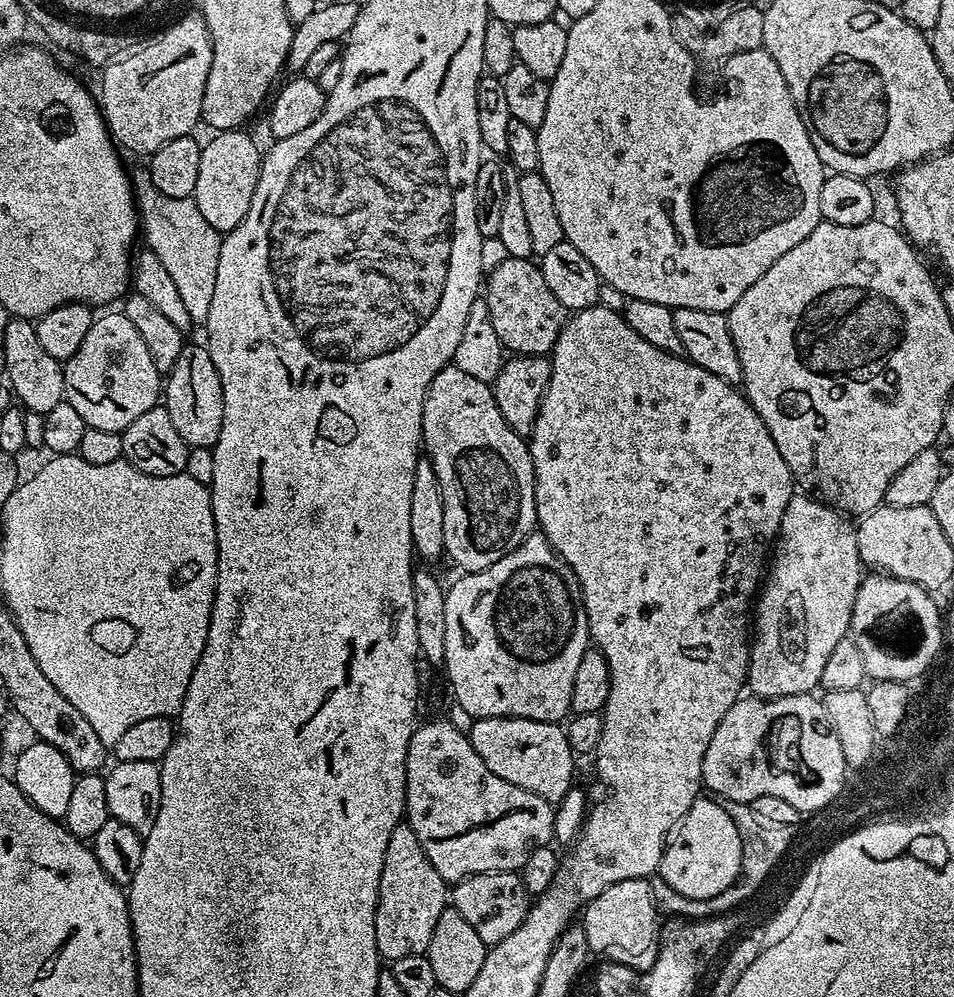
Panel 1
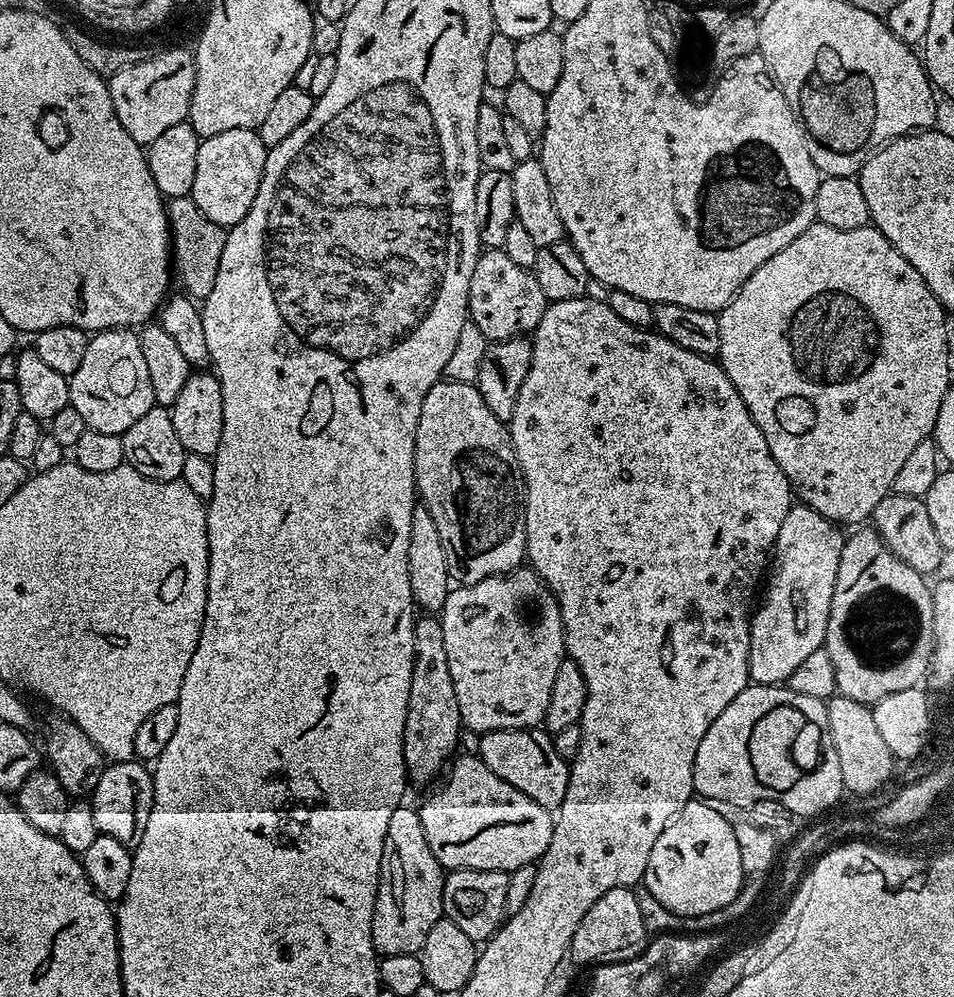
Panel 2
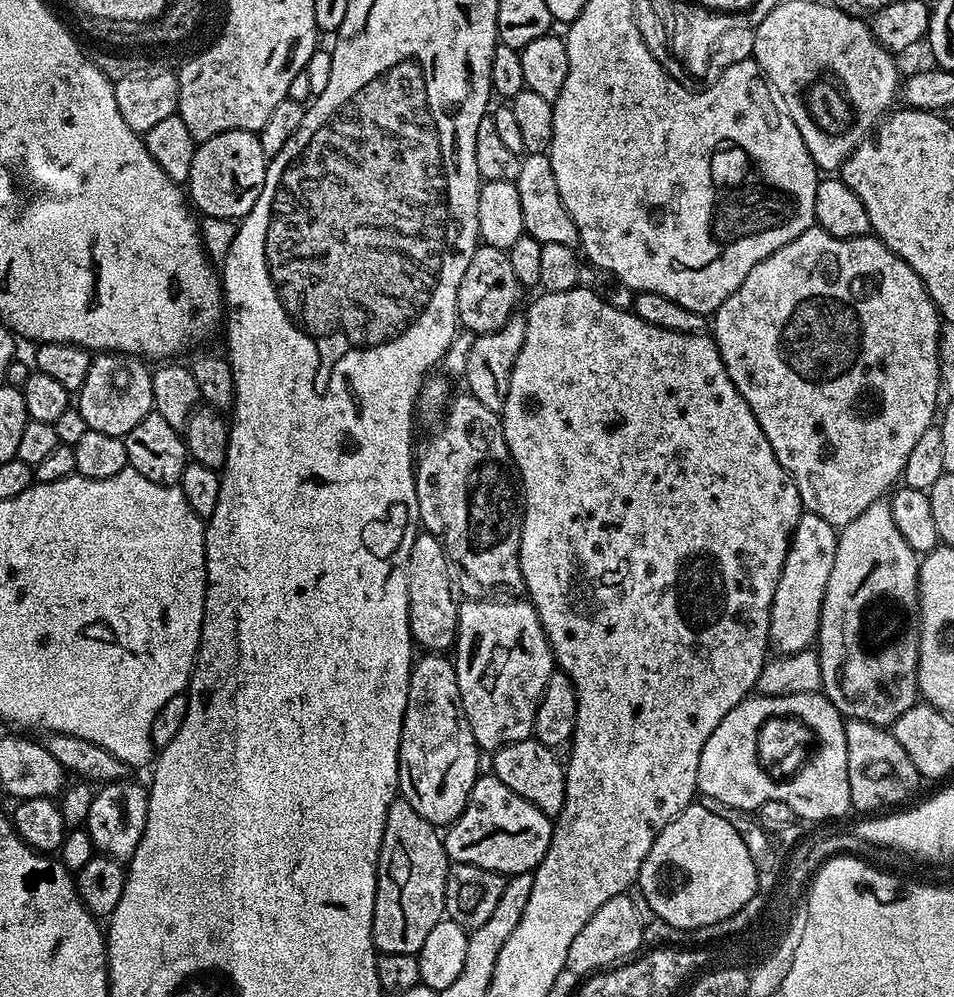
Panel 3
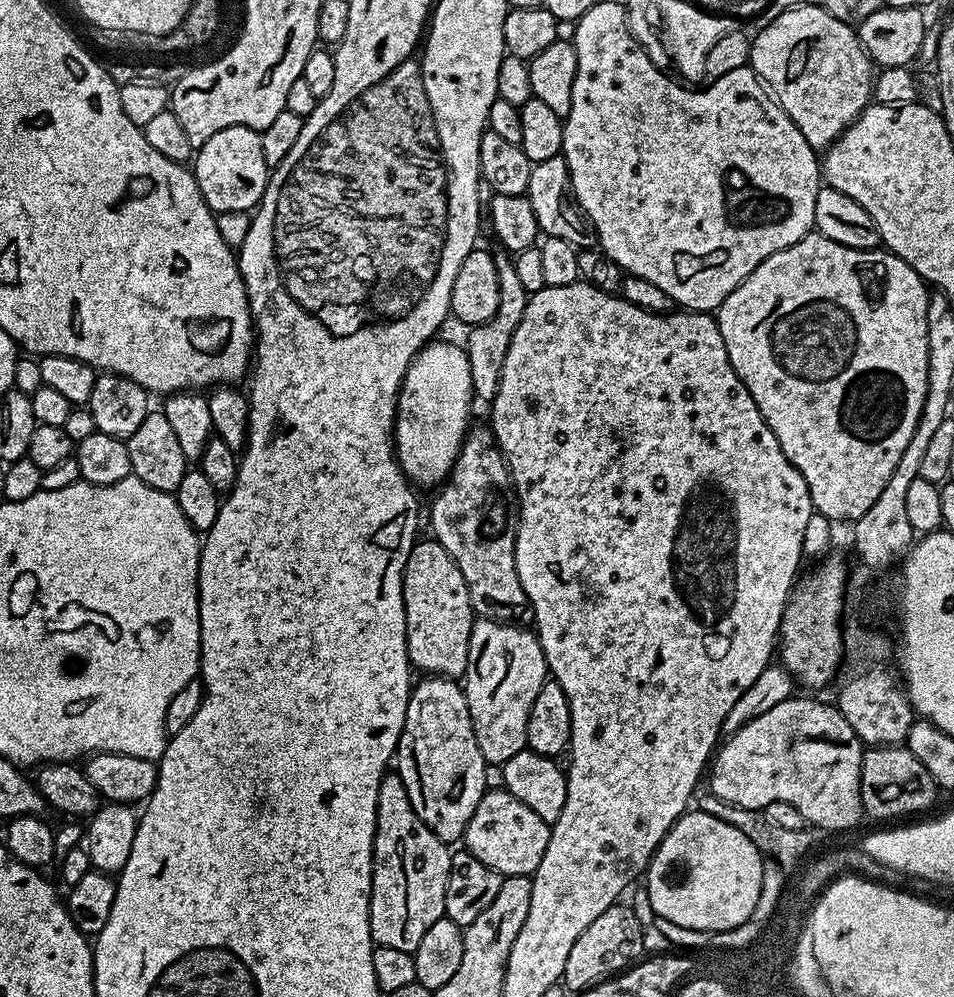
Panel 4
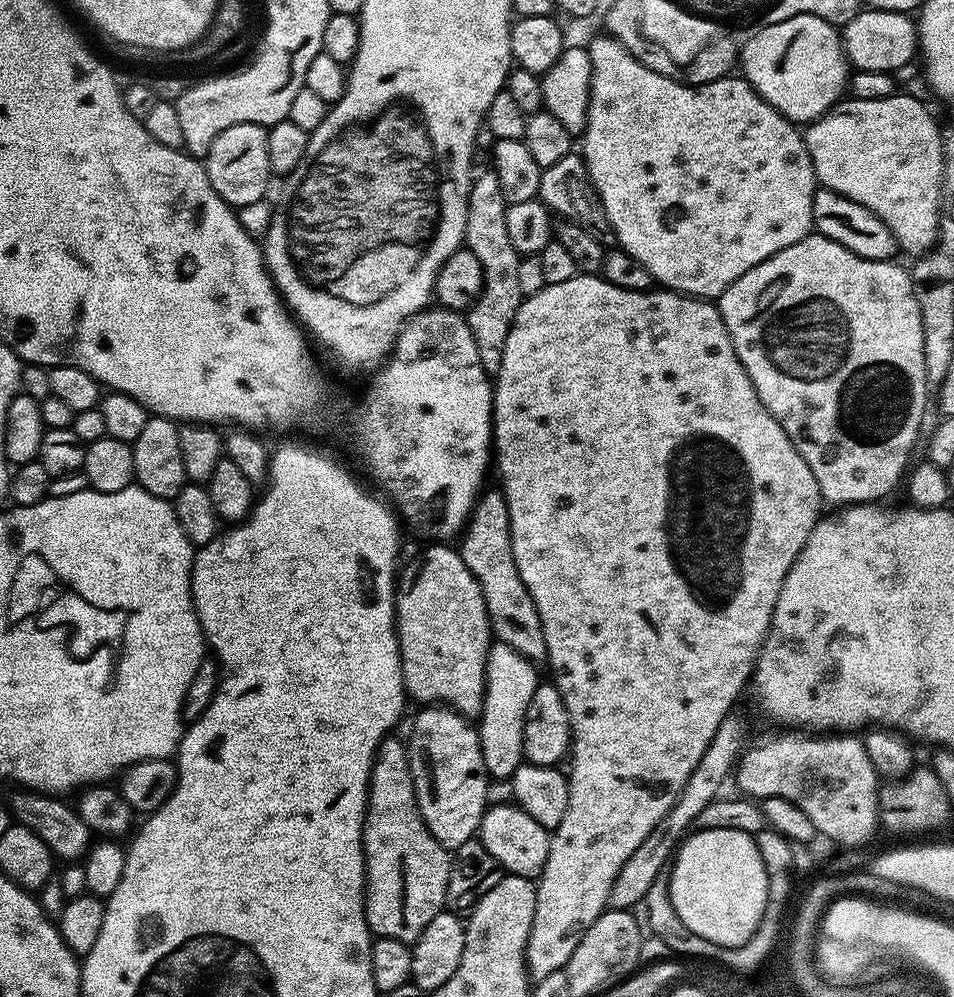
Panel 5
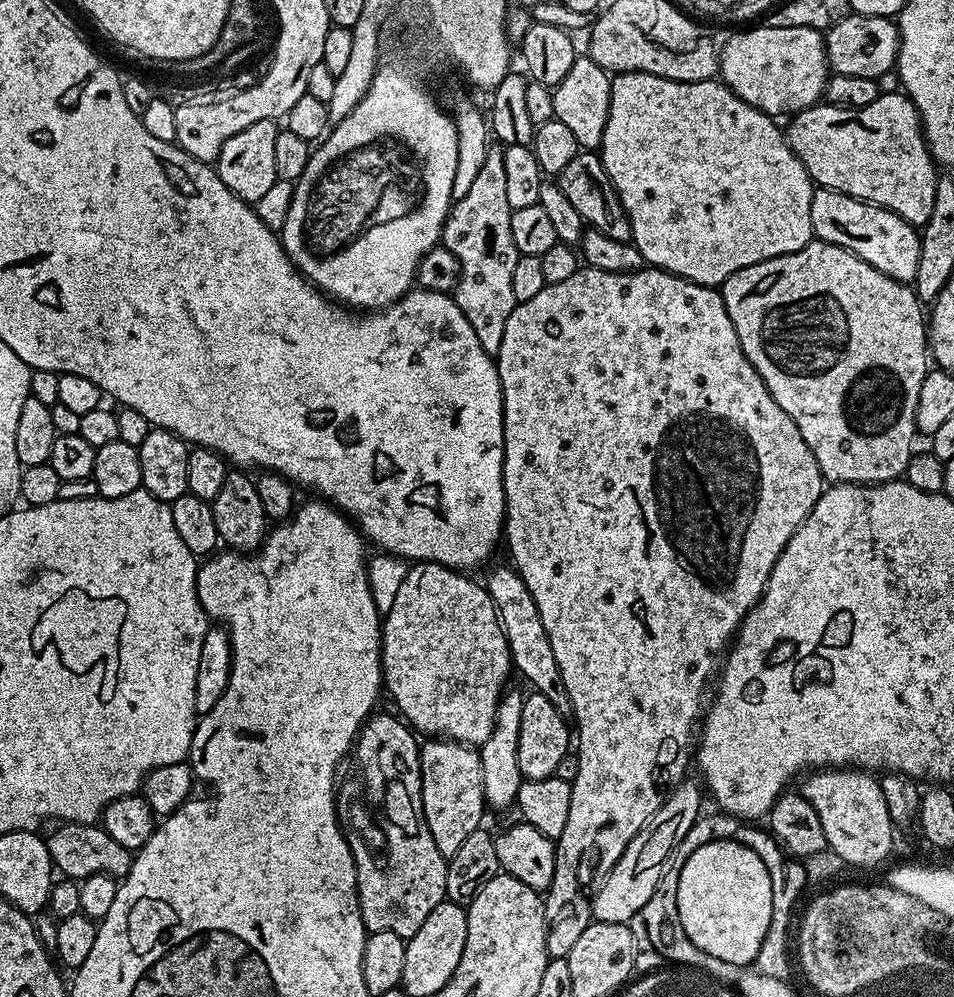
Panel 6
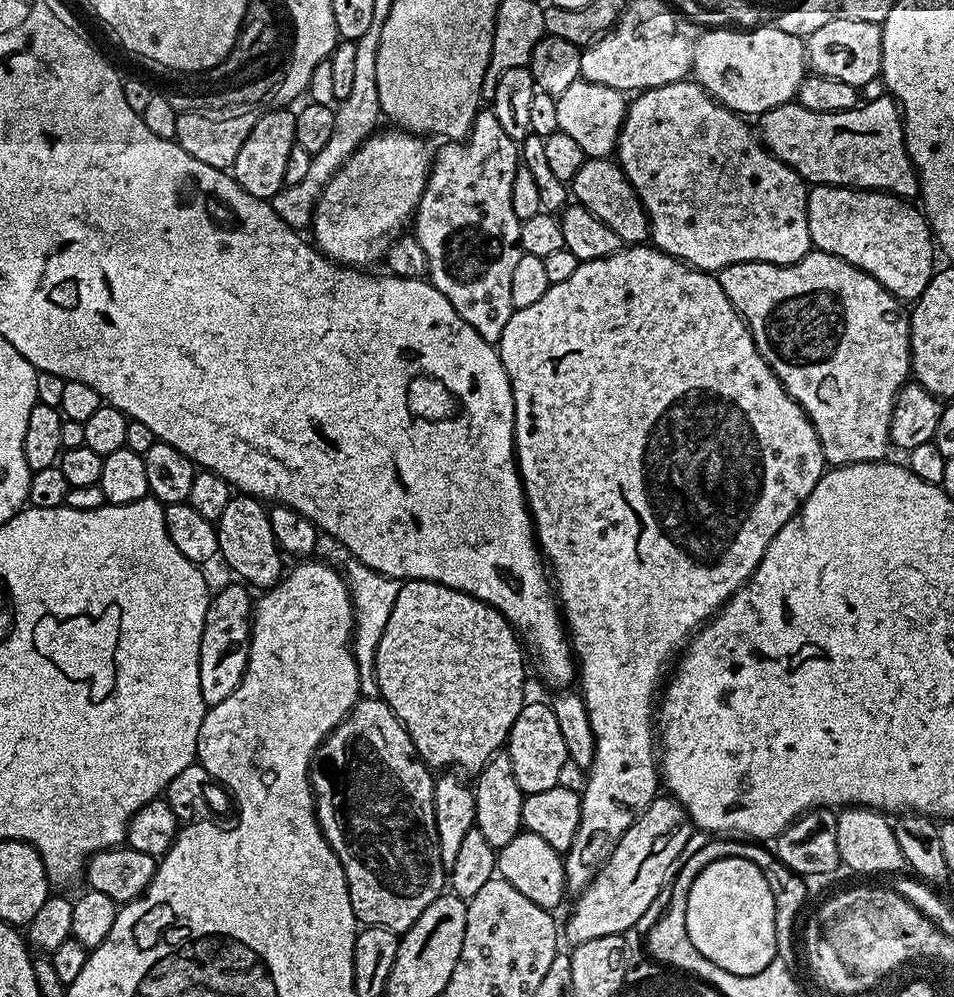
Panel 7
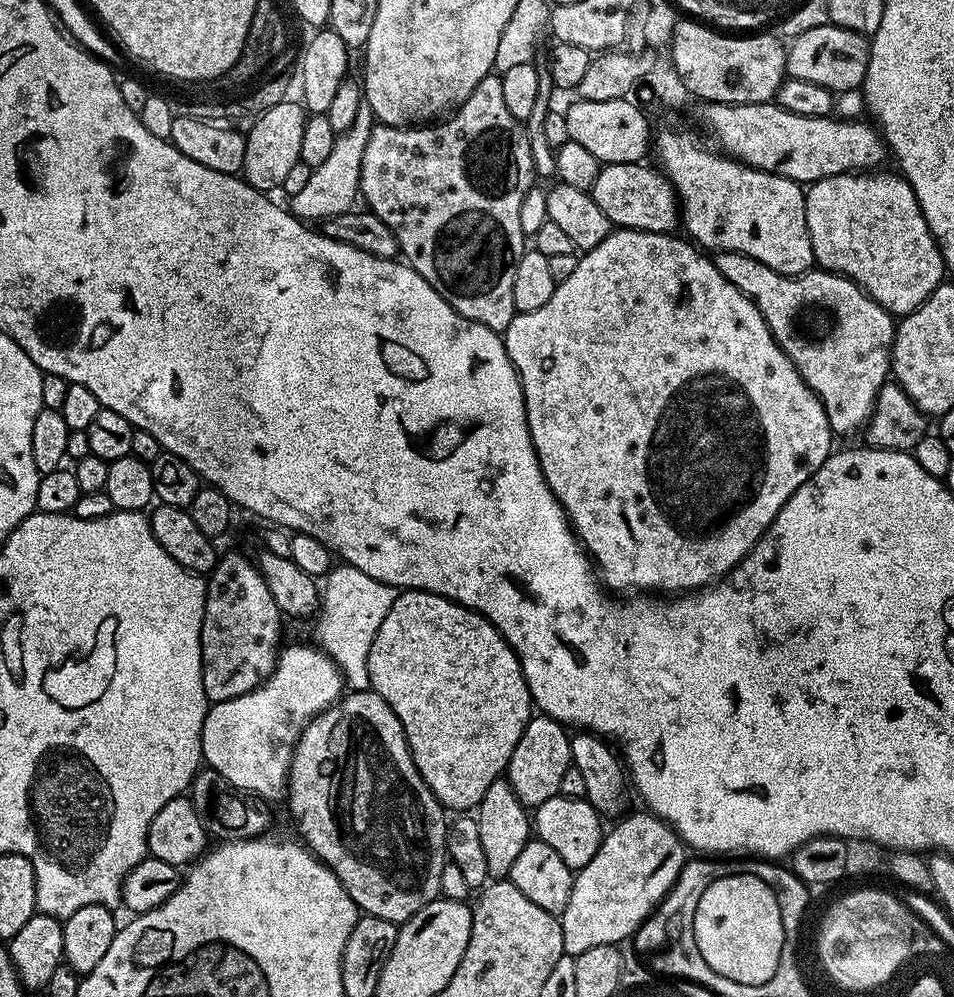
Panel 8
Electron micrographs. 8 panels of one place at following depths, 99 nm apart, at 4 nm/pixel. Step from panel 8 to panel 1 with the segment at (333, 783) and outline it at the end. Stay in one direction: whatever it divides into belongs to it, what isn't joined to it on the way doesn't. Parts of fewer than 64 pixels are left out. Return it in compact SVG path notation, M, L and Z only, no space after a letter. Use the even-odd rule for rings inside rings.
M402 822L390 834L390 842L386 842L386 858L382 866L380 893L376 899L376 921L374 922L374 938L385 961L406 958L409 954L425 954L430 946L430 938L434 934L434 926L438 926L438 918L450 900L450 888L443 878L430 866L422 846L418 846L418 838L414 838L414 830L410 830L407 822Z

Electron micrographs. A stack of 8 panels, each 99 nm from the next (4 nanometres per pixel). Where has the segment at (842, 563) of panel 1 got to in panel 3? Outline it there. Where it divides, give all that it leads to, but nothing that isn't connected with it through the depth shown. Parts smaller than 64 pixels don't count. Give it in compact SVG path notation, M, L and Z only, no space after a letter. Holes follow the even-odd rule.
M805 511L788 541L786 562L770 606L768 643L777 653L803 652L811 640L813 643L817 639L826 582L830 582L830 569L834 567L834 550L838 550L838 529L826 518Z

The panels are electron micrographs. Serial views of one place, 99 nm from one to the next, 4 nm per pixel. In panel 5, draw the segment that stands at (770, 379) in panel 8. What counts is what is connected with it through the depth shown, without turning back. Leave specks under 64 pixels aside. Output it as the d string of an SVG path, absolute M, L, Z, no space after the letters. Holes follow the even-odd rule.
M577 274L566 282L545 284L542 290L521 300L518 314L510 326L510 334L506 334L506 350L502 350L502 366L494 376L492 439L494 441L494 464L495 467L496 464L500 467L500 480L504 483L502 485L504 501L510 514L514 562L518 566L518 574L522 574L522 582L526 582L526 590L530 590L530 598L534 598L534 606L538 606L538 614L542 618L542 630L546 634L546 646L548 647L546 664L547 667L552 667L553 677L551 676L551 679L562 694L562 702L566 706L566 714L572 727L570 751L574 756L574 772L568 778L570 798L562 822L551 833L546 866L540 871L539 877L535 881L536 909L524 955L524 961L528 964L528 975L533 981L537 981L546 978L546 974L554 974L563 969L564 965L568 963L570 954L574 954L574 946L578 946L579 936L609 907L612 887L622 866L630 858L630 854L634 854L634 850L638 850L638 846L642 846L642 842L646 842L646 838L654 830L654 826L658 826L658 822L662 822L662 818L666 818L668 811L675 806L680 798L680 791L686 786L694 766L698 766L698 758L702 758L702 754L706 754L706 746L710 746L718 726L722 726L722 718L726 718L728 713L737 707L736 699L739 698L740 691L749 687L756 666L756 658L760 655L760 646L768 634L768 627L772 625L774 606L778 602L782 582L789 570L792 569L792 564L798 558L798 554L804 548L804 543L810 538L814 526L822 518L822 511L820 512L822 501L818 490L818 481L814 479L814 473L810 471L810 466L806 466L806 458L802 458L802 454L798 454L798 450L794 450L794 442L790 442L786 430L782 430L782 426L758 398L756 387L750 382L750 378L730 342L730 334L722 322L719 307L711 299L686 296L683 292L622 290L622 286L614 286L610 282L606 282L603 275L600 274Z

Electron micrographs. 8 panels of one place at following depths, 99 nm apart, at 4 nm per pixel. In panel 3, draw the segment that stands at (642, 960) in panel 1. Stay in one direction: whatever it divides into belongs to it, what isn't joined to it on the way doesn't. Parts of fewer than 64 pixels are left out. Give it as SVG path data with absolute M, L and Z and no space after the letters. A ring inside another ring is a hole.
M628 894L615 896L610 898L610 902L594 910L594 918L590 918L590 922L586 922L582 930L578 930L574 942L570 942L570 951L566 953L567 971L573 972L578 978L587 978L627 964L641 951L644 940L639 907L630 897Z

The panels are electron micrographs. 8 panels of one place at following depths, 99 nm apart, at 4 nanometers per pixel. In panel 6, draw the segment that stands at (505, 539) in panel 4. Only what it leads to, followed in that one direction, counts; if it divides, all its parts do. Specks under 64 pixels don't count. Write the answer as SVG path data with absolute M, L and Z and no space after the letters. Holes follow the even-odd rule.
M505 564L498 565L489 574L488 580L486 579L486 587L496 607L502 630L506 634L506 642L512 655L513 669L517 673L521 672L532 683L531 691L542 694L542 698L548 699L553 704L554 710L558 710L558 714L562 714L566 718L571 717L570 694L566 694L566 682L562 682L562 670L558 670L558 661L554 658L554 649L550 647L550 638L546 638L546 626L542 626L542 614L538 614L538 606L526 586L526 582L522 582L522 578L516 572L515 567Z

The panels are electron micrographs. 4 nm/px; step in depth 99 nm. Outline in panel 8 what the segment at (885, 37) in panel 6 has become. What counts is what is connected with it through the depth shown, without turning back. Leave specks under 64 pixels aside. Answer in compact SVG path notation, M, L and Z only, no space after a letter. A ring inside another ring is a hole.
M831 22L817 26L814 30L806 30L806 34L798 34L787 45L787 75L826 86L833 94L860 88L868 65L868 46L869 41L854 30L840 28Z

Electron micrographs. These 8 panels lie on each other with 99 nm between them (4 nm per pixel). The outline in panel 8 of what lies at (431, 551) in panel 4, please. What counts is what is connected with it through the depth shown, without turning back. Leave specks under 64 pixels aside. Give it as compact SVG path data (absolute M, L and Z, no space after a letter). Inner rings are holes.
M404 590L397 595L394 606L390 606L390 614L386 614L378 634L374 634L374 646L370 646L368 669L371 691L377 692L386 702L386 706L394 710L398 722L402 722L402 730L406 734L406 742L414 758L414 766L418 774L422 774L428 789L436 795L436 801L445 809L453 808L453 813L456 814L479 809L482 798L486 798L486 790L490 790L493 782L507 773L508 763L514 754L514 746L518 746L518 738L522 738L522 730L526 730L534 715L532 695L520 659L516 656L516 651L505 642L504 635L481 612L475 612L473 608L456 604L453 600L447 600L438 594L430 594L422 590Z

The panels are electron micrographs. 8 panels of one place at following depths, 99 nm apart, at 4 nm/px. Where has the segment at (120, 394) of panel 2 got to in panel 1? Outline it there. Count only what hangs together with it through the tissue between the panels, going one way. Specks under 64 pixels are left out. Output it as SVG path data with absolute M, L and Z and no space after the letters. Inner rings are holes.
M120 310L93 319L82 346L78 346L74 358L66 361L63 370L64 399L82 414L89 428L123 433L134 418L157 407L162 396L162 374L154 366L142 334Z

